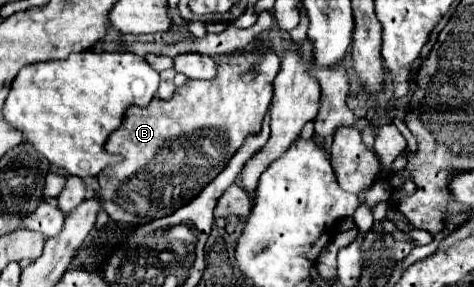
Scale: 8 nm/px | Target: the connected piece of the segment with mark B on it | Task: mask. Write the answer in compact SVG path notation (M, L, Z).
M254 48L252 52L222 60L218 64L216 80L190 80L184 88L176 90L170 100L154 98L142 110L132 106L126 112L120 130L116 130L104 146L108 154L122 156L122 162L104 168L98 174L100 188L96 196L110 220L130 226L140 222L146 224L176 212L176 208L186 206L196 194L200 194L202 188L224 170L228 160L240 150L246 138L260 132L262 118L272 100L272 80L278 74L278 68L280 60L274 50Z

